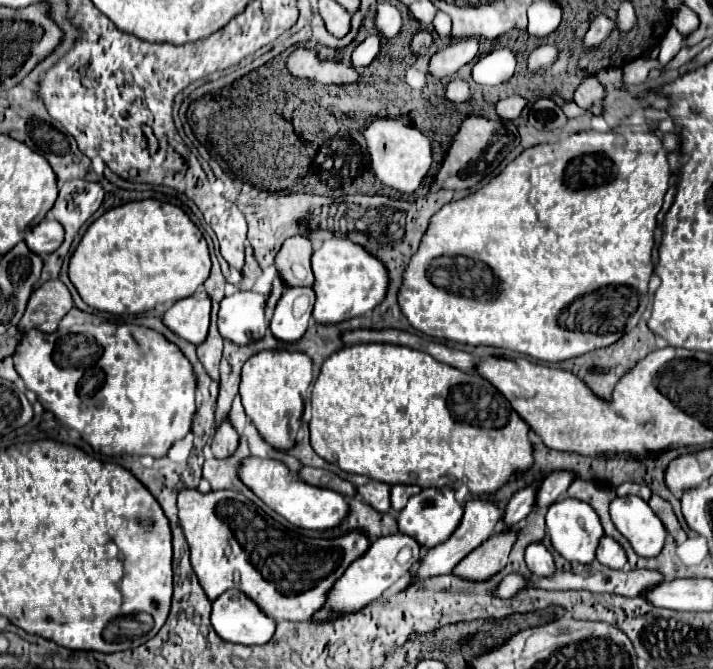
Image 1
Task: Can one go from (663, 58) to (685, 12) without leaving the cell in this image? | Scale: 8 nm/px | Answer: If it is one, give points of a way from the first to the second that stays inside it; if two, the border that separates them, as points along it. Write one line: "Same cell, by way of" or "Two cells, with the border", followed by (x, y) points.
Two cells, with the border (670, 24), (675, 26), (677, 28), (677, 31), (679, 31), (679, 33), (681, 33), (681, 35), (683, 35), (684, 38)

